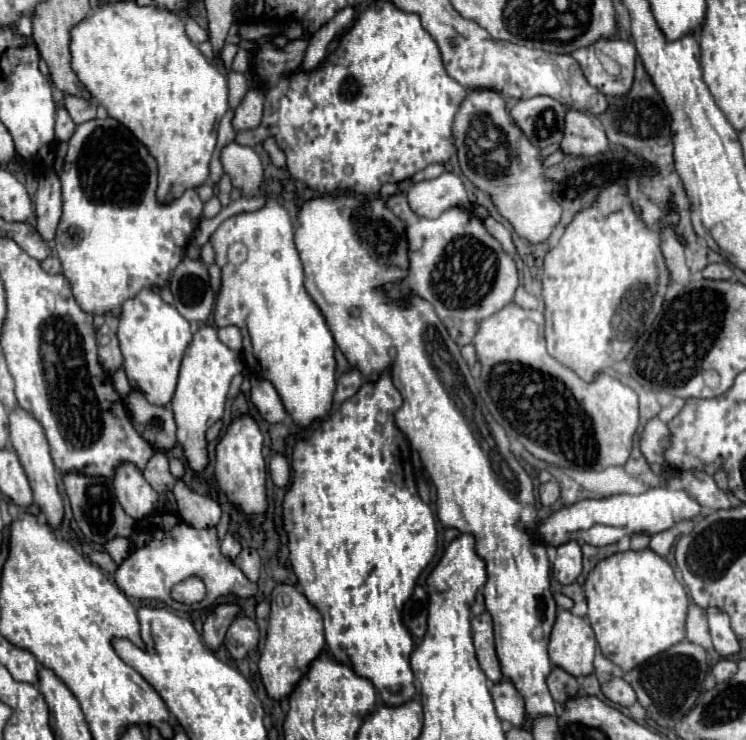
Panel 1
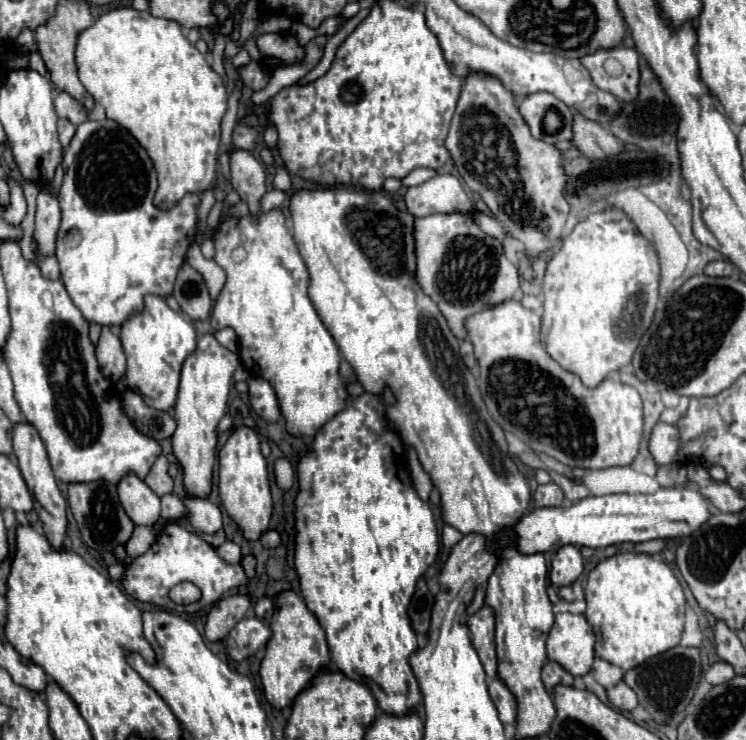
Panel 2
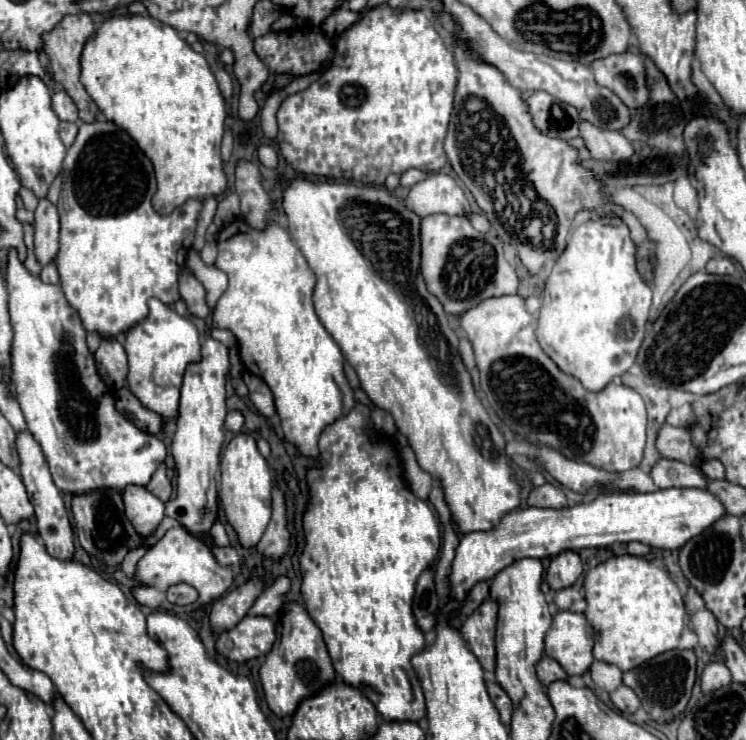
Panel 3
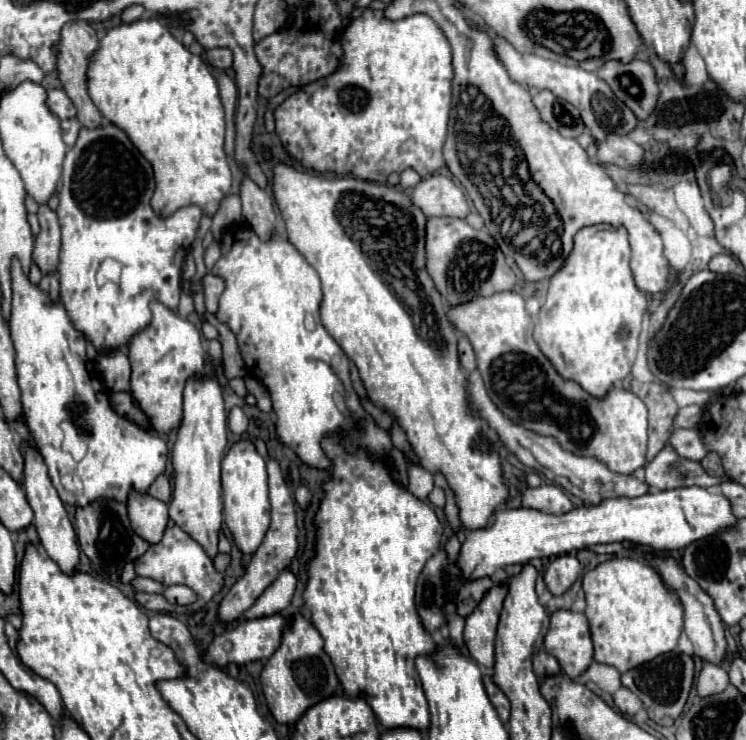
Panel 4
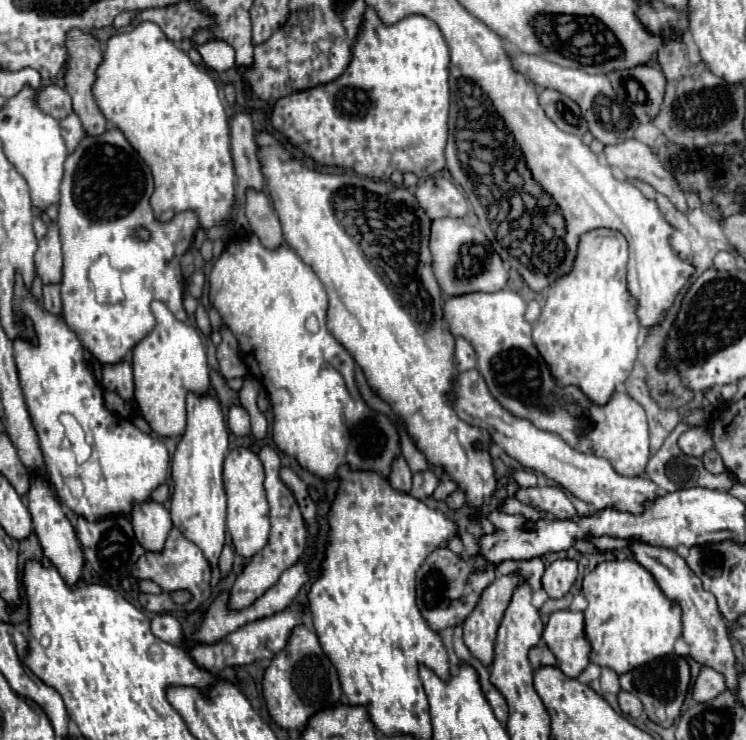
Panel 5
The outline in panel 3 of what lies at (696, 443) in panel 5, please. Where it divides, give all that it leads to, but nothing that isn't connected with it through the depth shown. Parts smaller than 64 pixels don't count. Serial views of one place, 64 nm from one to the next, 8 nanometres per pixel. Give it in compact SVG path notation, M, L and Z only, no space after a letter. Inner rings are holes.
M662 424L656 434L656 450L660 452L660 458L666 460L678 460L684 464L700 462L700 452L694 448L686 428Z

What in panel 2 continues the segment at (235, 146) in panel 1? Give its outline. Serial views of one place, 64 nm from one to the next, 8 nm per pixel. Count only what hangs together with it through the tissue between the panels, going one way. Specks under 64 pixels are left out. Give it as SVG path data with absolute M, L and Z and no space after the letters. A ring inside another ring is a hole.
M234 148L230 154L230 174L232 186L240 198L250 206L250 214L260 212L260 198L266 192L266 176L262 164L248 152Z

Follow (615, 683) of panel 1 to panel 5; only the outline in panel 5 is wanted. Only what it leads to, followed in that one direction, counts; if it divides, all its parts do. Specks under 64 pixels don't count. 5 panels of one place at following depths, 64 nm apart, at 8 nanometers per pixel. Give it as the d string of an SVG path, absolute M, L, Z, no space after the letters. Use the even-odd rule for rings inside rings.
M624 690L618 692L618 706L620 706L620 710L622 710L624 716L638 718L642 714L640 700L634 694L630 694L630 692L624 692Z

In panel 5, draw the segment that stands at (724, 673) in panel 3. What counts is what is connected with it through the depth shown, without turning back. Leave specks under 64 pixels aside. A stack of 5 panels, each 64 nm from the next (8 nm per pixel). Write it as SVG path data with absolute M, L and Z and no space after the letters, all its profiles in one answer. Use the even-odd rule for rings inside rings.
M704 666L694 682L692 698L698 702L708 702L708 700L714 700L720 692L724 692L724 688L726 688L724 676L720 672L716 672L714 668Z

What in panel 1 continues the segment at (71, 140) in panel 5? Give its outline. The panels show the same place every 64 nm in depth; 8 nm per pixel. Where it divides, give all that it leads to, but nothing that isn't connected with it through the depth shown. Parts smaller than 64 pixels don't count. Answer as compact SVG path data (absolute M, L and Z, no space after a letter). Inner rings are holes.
M58 108L56 114L58 114L58 116L56 116L56 140L58 140L58 142L68 142L70 136L72 136L72 132L76 130L76 124L74 124L72 118L68 116L66 108Z

